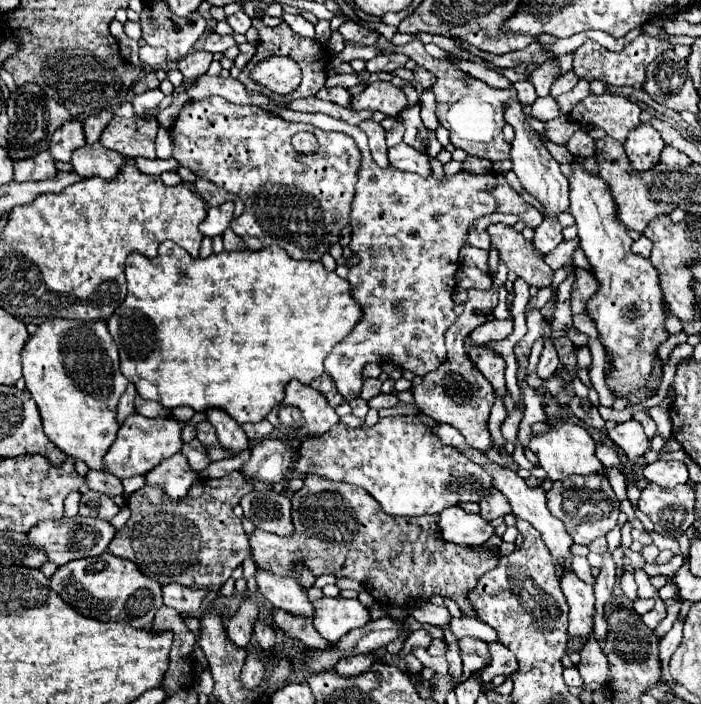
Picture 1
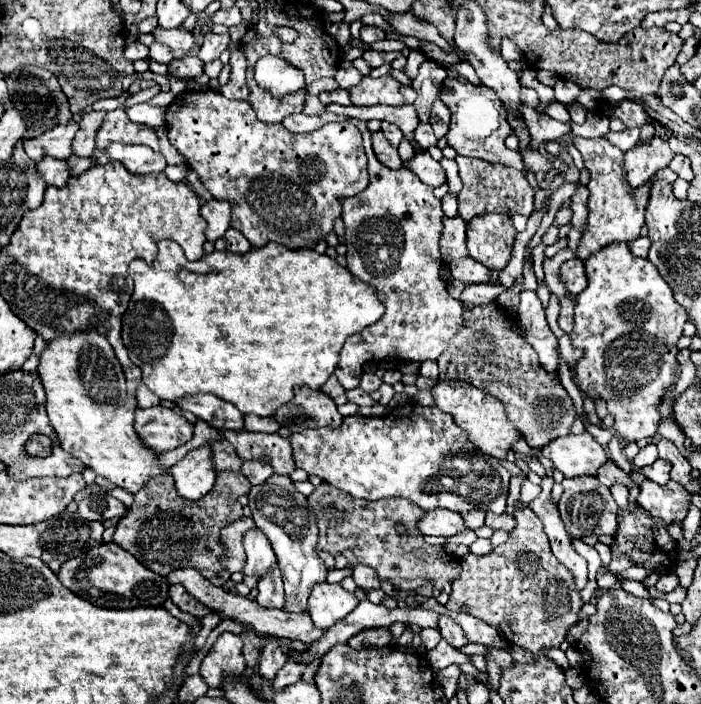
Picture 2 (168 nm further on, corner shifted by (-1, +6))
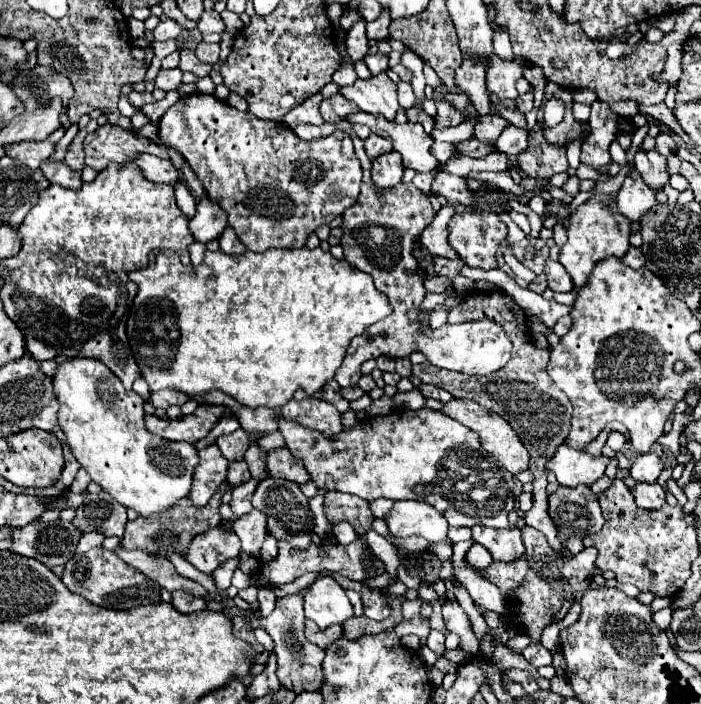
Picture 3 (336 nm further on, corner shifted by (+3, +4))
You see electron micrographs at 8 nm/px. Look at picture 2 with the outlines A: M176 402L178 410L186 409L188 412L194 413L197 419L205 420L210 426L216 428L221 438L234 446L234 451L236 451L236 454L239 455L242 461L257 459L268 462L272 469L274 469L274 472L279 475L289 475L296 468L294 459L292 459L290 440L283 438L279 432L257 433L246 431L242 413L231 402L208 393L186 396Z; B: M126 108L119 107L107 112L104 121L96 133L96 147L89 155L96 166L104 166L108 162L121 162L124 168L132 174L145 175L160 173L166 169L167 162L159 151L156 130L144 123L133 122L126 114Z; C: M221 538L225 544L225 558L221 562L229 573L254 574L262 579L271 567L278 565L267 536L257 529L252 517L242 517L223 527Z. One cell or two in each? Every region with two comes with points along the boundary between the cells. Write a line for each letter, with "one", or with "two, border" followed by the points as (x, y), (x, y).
A: two, border (217, 429), (219, 427), (236, 431), (244, 429)
B: two, border (95, 149), (115, 141), (148, 145), (158, 151)
C: two, border (257, 529), (250, 529), (243, 536), (246, 560), (241, 571)

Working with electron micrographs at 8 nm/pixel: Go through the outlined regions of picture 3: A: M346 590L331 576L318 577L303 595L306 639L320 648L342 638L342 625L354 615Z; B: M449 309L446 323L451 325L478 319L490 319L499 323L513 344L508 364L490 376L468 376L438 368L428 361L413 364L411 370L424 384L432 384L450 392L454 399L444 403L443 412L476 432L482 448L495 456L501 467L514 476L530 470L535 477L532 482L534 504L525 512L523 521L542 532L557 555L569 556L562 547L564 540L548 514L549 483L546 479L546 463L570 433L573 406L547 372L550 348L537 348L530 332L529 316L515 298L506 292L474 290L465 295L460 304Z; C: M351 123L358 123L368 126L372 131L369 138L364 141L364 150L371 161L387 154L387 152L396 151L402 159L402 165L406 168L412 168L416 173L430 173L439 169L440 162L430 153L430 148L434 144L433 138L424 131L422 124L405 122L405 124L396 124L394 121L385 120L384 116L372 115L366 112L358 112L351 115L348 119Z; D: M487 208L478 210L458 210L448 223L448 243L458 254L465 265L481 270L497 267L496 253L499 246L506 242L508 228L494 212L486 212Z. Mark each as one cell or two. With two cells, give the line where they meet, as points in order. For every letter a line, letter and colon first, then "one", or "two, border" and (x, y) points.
A: two, border (305, 619), (311, 619), (322, 629), (335, 623), (340, 625)
B: two, border (454, 399), (471, 399), (500, 415), (517, 433), (527, 450), (529, 469)
C: two, border (372, 133), (387, 137), (391, 141), (392, 150)
D: one

